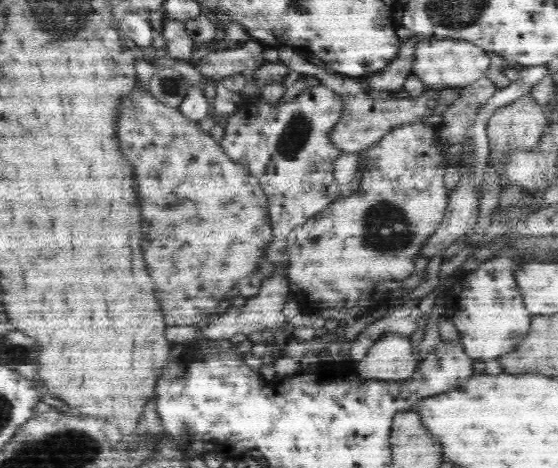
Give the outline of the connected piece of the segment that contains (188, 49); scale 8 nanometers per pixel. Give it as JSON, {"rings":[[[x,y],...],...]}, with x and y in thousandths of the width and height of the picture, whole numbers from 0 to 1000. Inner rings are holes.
{"rings":[[[296,36],[292,58],[297,118],[312,128],[339,130],[348,107],[348,92],[333,66],[330,45]]]}

